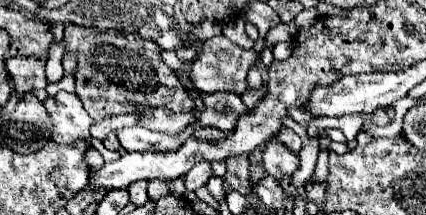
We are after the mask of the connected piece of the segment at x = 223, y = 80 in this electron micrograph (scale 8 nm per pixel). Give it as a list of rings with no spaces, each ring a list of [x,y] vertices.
[[[219,35],[203,41],[201,53],[189,63],[189,81],[199,93],[217,93],[217,91],[231,91],[243,95],[247,89],[247,71],[251,69],[261,53],[253,49],[244,49],[231,42],[225,35]]]

